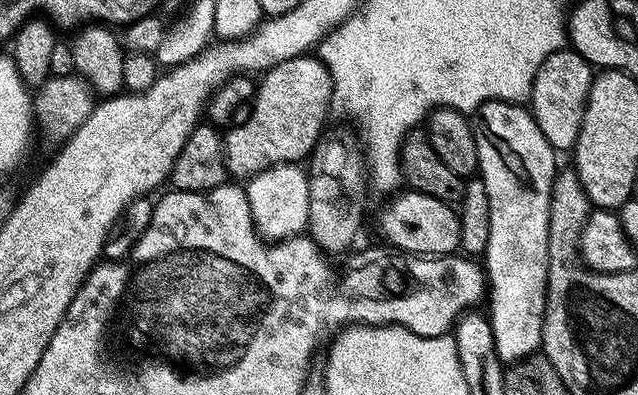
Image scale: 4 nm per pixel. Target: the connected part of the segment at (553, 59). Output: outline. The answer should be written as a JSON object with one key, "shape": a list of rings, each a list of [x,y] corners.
{"shape":[[[561,49],[550,53],[550,57],[546,57],[546,61],[542,61],[542,65],[534,77],[530,110],[538,129],[542,129],[542,137],[546,137],[546,141],[550,141],[550,145],[557,153],[571,152],[576,146],[593,74],[592,64],[585,61],[578,52]]]}

